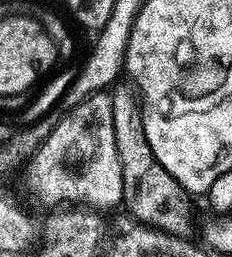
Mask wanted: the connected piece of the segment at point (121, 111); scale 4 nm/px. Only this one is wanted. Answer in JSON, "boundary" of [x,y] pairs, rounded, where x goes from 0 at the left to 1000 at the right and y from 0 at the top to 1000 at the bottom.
{"boundary":[[[496,331],[478,354],[483,405],[478,424],[491,455],[491,537],[496,576],[509,584],[513,638],[526,646],[530,677],[530,798],[547,829],[573,852],[599,860],[625,883],[681,891],[690,903],[711,903],[724,914],[806,922],[828,879],[828,763],[793,728],[716,661],[672,611],[659,584],[629,541],[625,475],[616,424],[599,405],[582,354],[556,335]]]}

